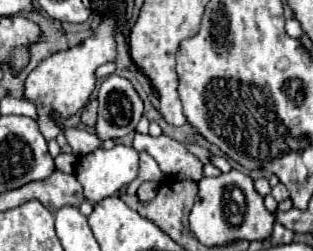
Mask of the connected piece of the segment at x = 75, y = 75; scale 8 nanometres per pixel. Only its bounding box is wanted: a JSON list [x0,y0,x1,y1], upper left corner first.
[24,17,116,141]

